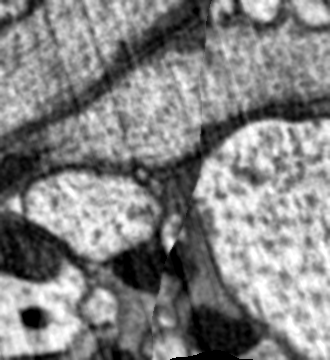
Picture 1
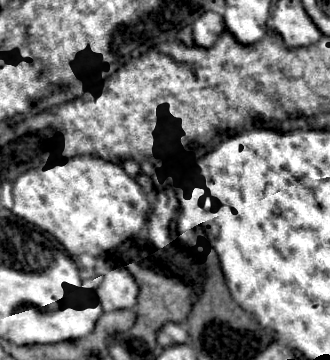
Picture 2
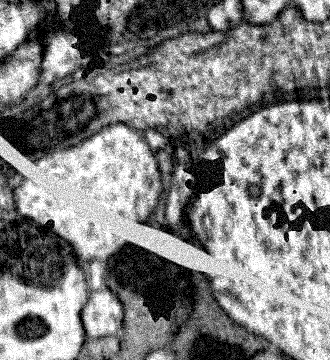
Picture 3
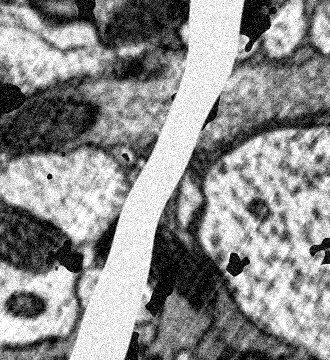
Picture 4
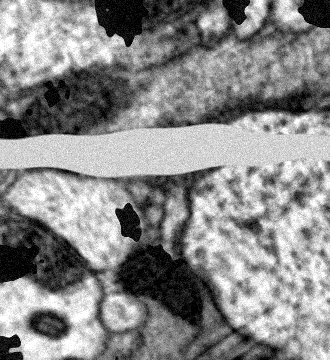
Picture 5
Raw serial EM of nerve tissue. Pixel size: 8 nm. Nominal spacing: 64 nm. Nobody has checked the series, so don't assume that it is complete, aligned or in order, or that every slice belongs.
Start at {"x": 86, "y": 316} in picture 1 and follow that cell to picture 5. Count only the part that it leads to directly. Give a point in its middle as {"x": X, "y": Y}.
{"x": 121, "y": 311}

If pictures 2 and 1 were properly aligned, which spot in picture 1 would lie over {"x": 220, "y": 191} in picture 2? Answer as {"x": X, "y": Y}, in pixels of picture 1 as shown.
{"x": 232, "y": 175}

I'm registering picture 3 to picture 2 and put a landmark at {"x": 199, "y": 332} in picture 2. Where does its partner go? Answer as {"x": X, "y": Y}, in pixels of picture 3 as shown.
{"x": 185, "y": 343}

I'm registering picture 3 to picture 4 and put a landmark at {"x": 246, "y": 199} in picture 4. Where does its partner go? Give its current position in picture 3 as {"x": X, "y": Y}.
{"x": 241, "y": 181}

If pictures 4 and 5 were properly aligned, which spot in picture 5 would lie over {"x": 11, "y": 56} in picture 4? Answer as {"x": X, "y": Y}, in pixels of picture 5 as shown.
{"x": 27, "y": 44}

